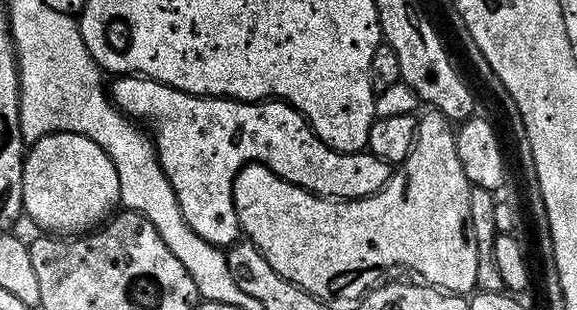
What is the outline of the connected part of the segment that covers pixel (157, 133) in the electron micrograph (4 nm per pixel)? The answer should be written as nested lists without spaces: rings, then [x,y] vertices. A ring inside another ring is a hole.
[[[123,74],[112,80],[115,81],[111,88],[109,84],[110,99],[116,108],[149,129],[159,165],[163,167],[165,178],[169,178],[173,186],[173,194],[177,194],[181,214],[189,222],[191,229],[201,234],[201,238],[205,238],[205,242],[210,244],[230,246],[237,239],[235,199],[232,198],[231,191],[235,189],[237,174],[247,164],[264,164],[269,170],[273,170],[273,174],[332,200],[360,200],[374,196],[391,178],[392,165],[386,164],[372,152],[339,152],[336,148],[330,148],[312,130],[304,116],[285,100],[272,98],[252,102],[228,100],[221,96],[194,96],[170,88],[160,80],[149,80],[138,74]]]

